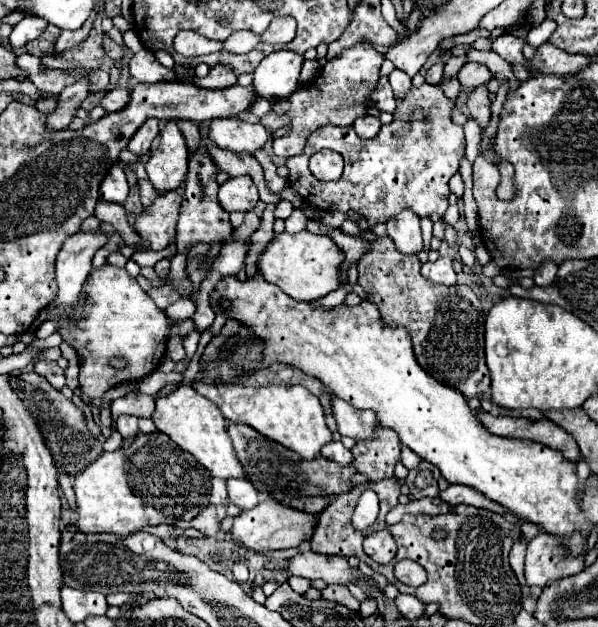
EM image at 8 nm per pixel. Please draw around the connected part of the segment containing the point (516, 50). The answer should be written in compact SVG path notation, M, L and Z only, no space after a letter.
M504 33L502 37L496 37L490 41L490 49L496 51L500 57L504 57L508 63L520 63L528 67L528 61L522 57L522 41L510 33Z

